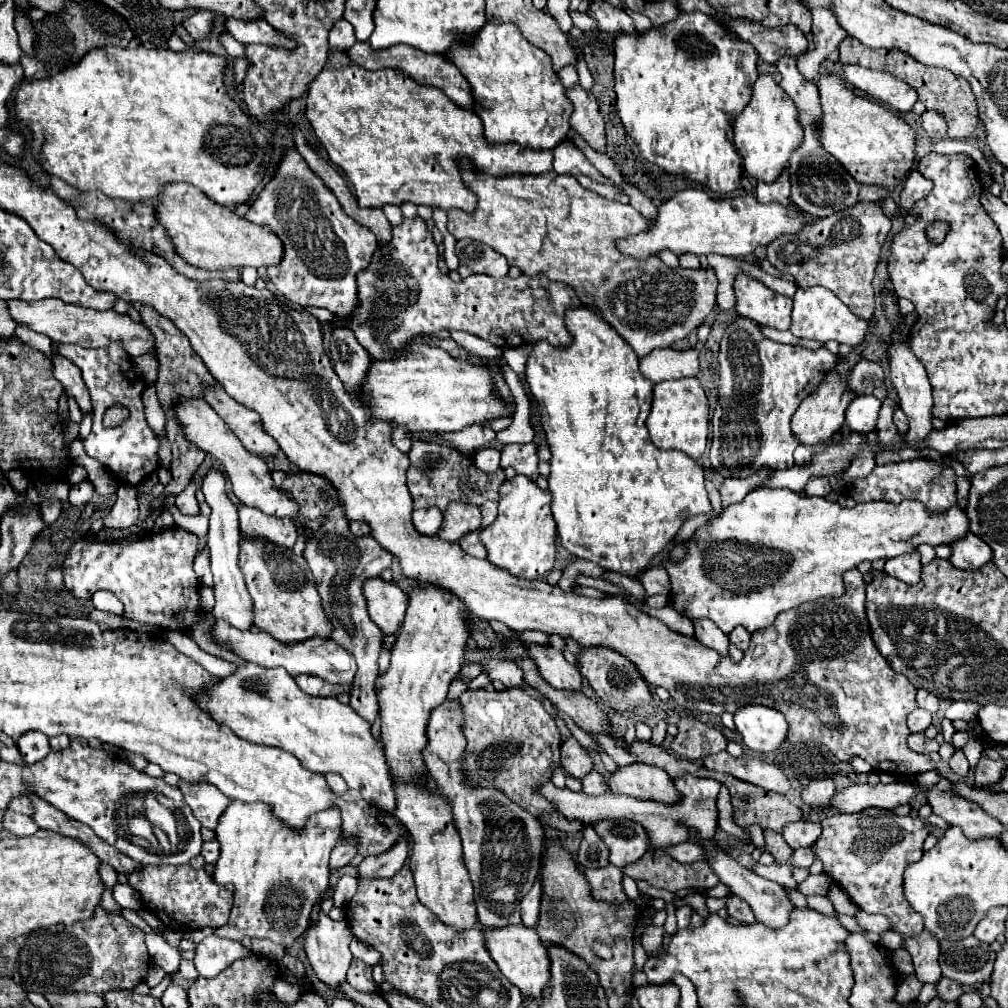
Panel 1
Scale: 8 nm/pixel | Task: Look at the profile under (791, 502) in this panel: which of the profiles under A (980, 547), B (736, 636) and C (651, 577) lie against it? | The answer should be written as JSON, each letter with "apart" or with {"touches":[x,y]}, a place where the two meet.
{"A":{"touches":[960,538]},"B":{"touches":[743,626]},"C":{"touches":[667,578]}}

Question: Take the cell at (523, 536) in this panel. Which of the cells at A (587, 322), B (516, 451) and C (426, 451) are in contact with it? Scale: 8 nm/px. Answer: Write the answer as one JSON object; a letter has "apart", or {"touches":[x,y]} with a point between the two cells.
{"A":{"touches":[551,511]},"B":{"touches":[526,477]},"C":{"touches":[498,489]}}

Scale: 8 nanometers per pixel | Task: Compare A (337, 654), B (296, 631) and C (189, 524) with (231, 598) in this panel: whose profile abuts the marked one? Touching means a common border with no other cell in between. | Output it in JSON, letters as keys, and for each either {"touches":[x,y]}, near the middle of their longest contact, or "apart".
{"A":{"touches":[243,629]},"B":{"touches":[245,583]},"C":{"touches":[208,530]}}

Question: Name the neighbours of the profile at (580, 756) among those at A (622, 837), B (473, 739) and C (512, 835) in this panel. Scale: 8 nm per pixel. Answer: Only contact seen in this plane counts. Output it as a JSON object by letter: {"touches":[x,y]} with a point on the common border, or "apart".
{"A":"apart","B":{"touches":[560,754]},"C":"apart"}

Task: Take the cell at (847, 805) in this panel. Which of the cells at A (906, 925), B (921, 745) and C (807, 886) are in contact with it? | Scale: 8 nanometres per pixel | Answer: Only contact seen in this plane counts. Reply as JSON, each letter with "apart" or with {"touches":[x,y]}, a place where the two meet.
{"A":{"touches":[865,809]},"B":"apart","C":"apart"}

